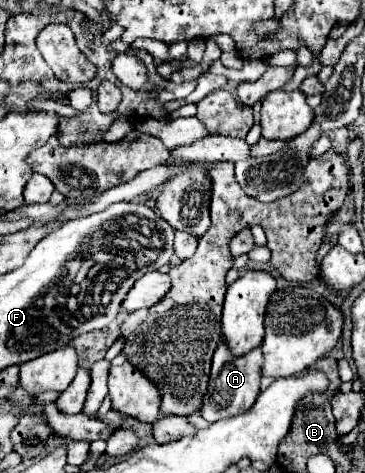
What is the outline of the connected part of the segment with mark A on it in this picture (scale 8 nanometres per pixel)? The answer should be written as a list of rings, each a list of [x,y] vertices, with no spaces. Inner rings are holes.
[[[223,340],[215,354],[213,354],[213,368],[211,368],[211,380],[209,380],[209,388],[207,388],[207,396],[203,398],[203,406],[199,410],[199,414],[207,420],[207,422],[215,422],[227,416],[235,416],[241,414],[245,410],[249,410],[259,394],[259,378],[261,378],[261,364],[263,364],[263,354],[261,348],[253,348],[251,352],[243,354],[243,356],[233,356],[227,342]]]

